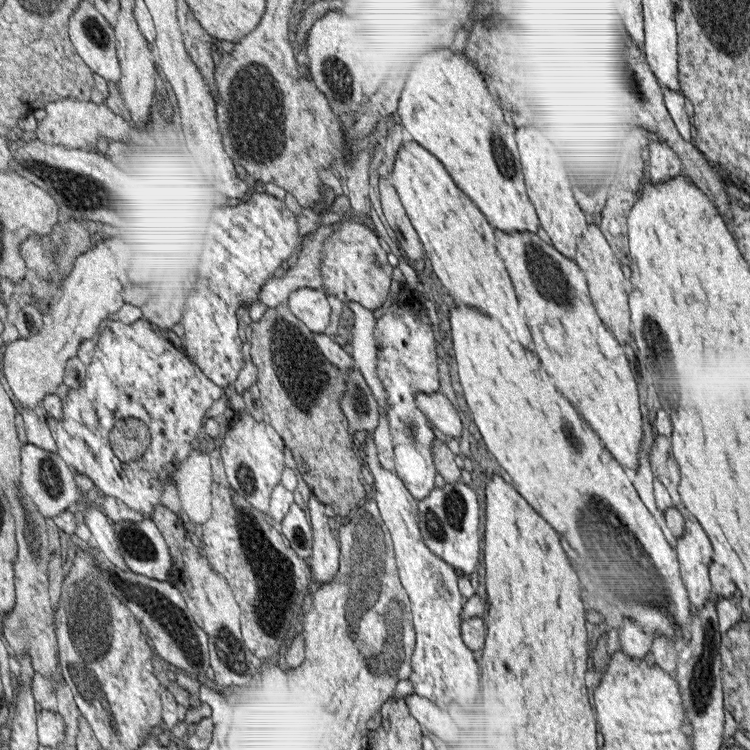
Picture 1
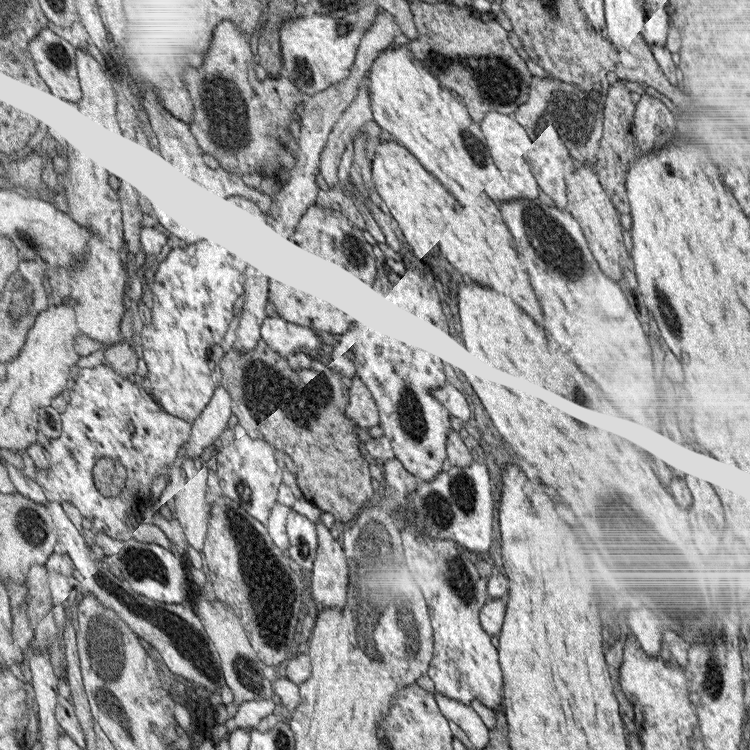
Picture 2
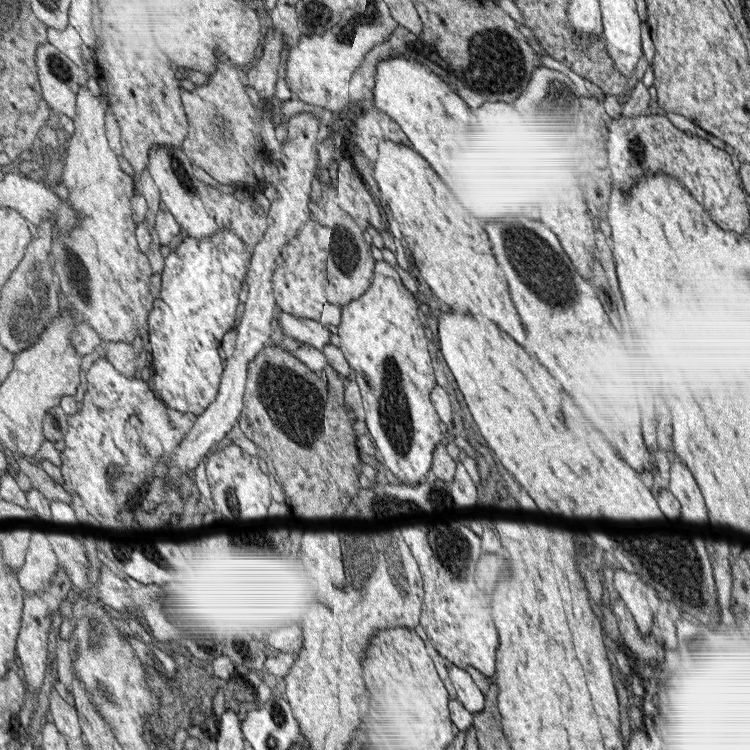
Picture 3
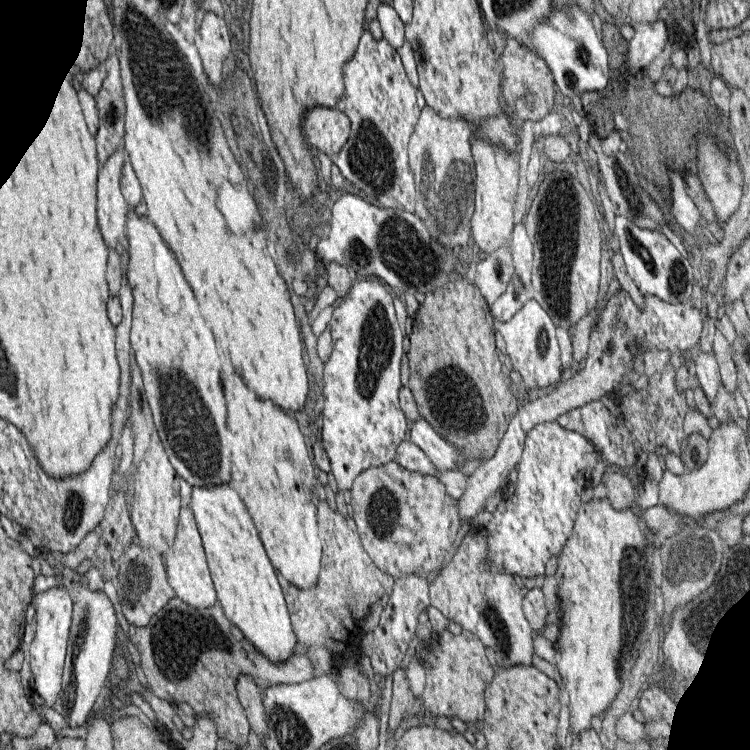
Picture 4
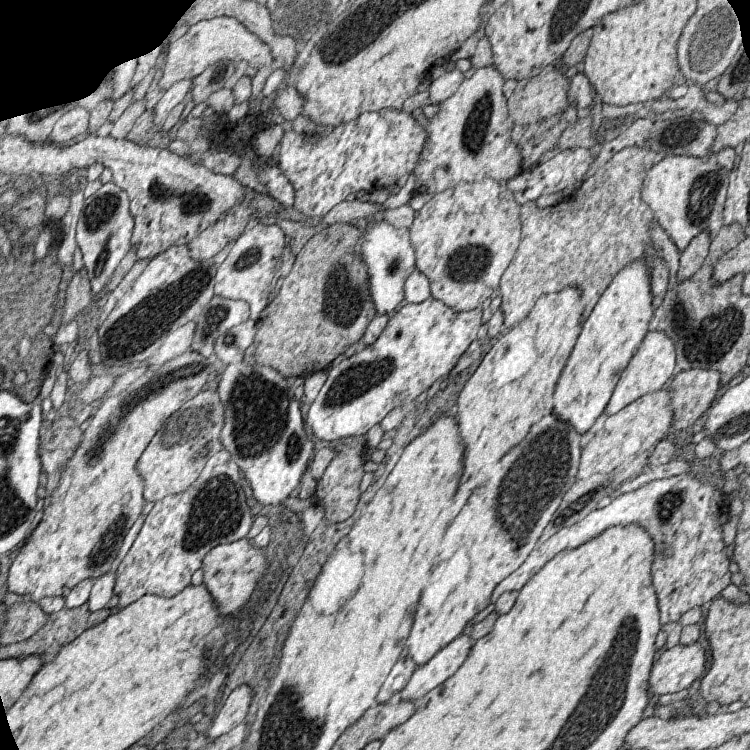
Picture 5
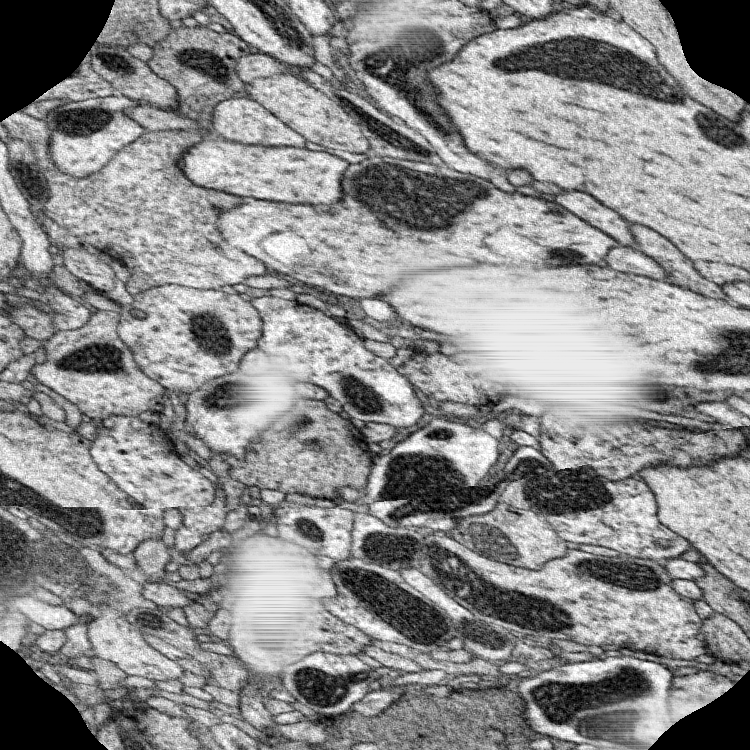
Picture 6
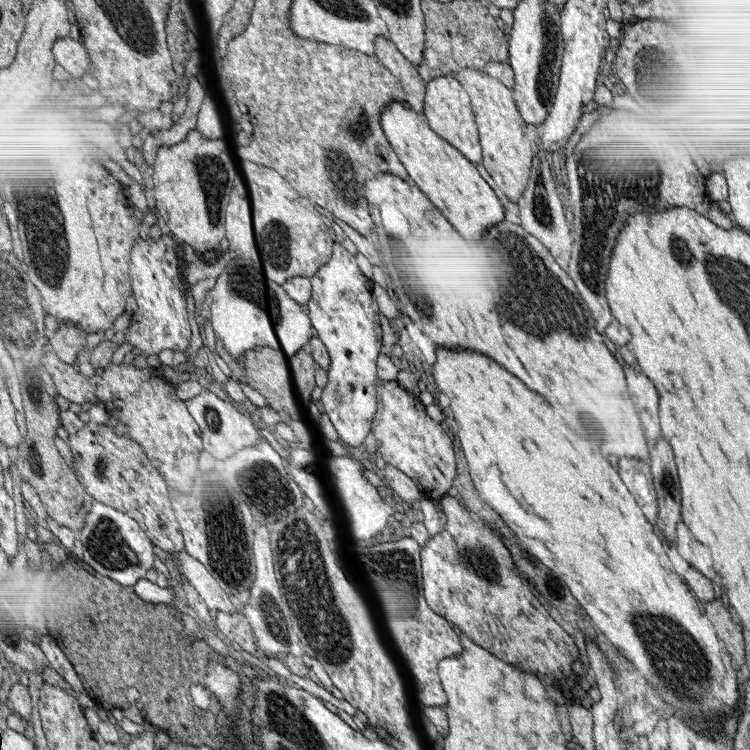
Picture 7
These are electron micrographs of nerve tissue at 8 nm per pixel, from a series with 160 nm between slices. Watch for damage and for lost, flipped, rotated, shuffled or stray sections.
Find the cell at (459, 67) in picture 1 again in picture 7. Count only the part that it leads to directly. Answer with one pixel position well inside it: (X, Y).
(452, 183)

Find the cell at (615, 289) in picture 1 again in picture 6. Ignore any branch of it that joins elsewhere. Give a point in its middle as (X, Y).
(289, 97)

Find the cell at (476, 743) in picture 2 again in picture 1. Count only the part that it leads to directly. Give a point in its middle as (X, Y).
(435, 721)

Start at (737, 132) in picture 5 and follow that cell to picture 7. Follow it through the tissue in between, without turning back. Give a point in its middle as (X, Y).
(317, 107)

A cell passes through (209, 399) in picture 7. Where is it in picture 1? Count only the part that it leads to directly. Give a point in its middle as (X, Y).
(254, 456)

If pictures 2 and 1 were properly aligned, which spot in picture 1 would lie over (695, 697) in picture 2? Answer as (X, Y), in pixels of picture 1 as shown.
(665, 717)

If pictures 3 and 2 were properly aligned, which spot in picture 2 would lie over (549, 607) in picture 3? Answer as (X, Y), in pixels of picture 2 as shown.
(550, 642)

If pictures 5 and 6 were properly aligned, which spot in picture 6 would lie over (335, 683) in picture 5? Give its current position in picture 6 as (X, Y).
(663, 317)

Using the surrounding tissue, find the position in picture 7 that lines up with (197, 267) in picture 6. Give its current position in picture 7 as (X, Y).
(325, 187)

